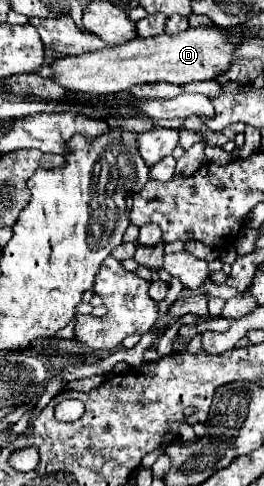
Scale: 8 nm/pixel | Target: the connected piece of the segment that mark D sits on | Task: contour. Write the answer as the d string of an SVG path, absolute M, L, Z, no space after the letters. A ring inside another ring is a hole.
M187 29L177 35L157 35L157 37L137 37L125 45L109 47L81 57L57 57L51 61L51 79L63 85L69 93L81 93L85 97L107 97L115 93L129 91L133 85L167 81L175 85L185 85L191 81L207 81L217 73L225 71L233 59L233 45L225 41L225 33L219 29Z

